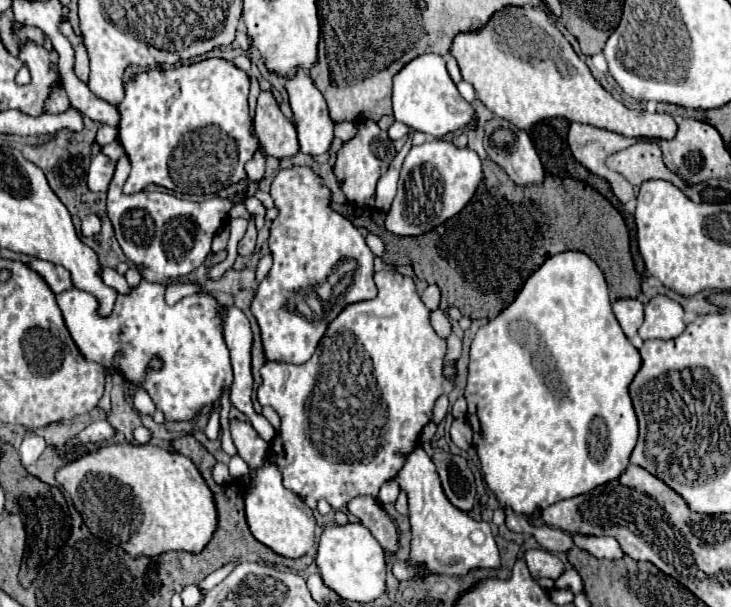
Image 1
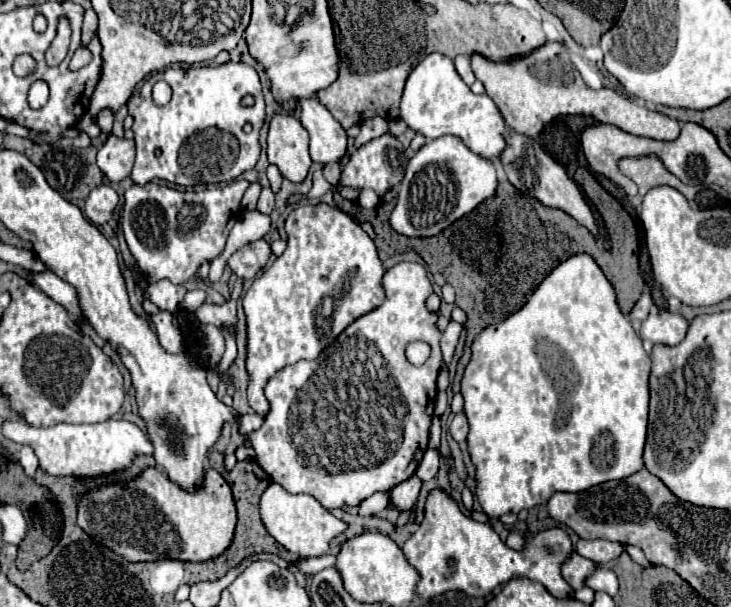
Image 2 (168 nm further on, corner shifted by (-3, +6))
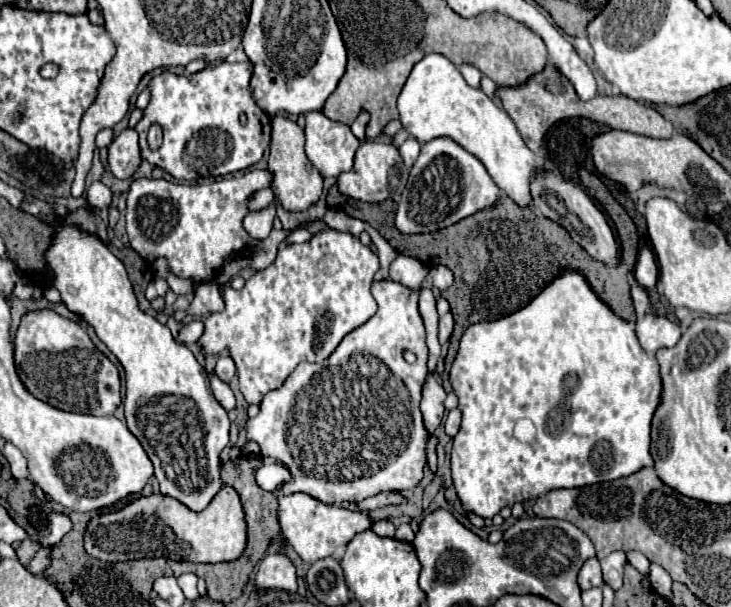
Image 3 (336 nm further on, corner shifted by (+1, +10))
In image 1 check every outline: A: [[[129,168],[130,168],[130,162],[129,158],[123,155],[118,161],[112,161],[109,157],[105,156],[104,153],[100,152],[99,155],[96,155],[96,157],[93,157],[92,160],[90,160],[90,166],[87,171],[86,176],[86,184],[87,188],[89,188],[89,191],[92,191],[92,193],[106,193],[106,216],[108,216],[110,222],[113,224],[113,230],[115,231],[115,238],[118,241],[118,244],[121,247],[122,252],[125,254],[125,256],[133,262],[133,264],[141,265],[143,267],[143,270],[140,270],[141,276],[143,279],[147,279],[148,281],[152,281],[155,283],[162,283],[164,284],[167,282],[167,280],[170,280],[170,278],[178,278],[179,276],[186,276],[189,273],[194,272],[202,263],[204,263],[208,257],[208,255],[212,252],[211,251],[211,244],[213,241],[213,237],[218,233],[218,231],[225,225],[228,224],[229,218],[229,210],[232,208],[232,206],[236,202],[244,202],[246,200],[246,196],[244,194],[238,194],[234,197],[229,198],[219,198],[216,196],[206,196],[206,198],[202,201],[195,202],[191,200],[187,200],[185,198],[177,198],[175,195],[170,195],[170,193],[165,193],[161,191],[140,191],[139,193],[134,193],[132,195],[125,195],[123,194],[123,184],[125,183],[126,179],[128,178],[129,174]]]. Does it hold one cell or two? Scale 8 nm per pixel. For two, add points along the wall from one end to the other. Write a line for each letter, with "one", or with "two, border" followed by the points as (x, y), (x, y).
A: two, border (116, 161), (112, 177), (106, 192)

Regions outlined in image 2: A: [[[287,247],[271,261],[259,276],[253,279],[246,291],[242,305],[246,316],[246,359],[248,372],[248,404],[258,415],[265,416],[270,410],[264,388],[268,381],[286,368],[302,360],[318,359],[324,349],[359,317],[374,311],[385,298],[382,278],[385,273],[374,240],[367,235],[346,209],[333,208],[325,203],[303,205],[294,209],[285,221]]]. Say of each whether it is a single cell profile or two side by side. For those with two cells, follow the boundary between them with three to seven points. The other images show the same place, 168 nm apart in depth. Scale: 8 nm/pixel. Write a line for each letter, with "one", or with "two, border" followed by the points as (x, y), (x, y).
A: one

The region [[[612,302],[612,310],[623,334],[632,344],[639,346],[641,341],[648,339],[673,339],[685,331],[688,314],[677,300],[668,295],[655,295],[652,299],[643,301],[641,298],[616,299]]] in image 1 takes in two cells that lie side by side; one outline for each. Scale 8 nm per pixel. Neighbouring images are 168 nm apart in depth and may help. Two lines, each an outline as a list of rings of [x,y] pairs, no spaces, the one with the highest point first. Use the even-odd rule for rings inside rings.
[[[655,295],[644,304],[644,321],[639,326],[641,341],[673,339],[685,331],[688,314],[677,300],[668,295]]]
[[[624,298],[611,302],[613,313],[623,329],[623,334],[632,344],[639,346],[641,340],[638,329],[644,321],[645,301],[641,298]]]

